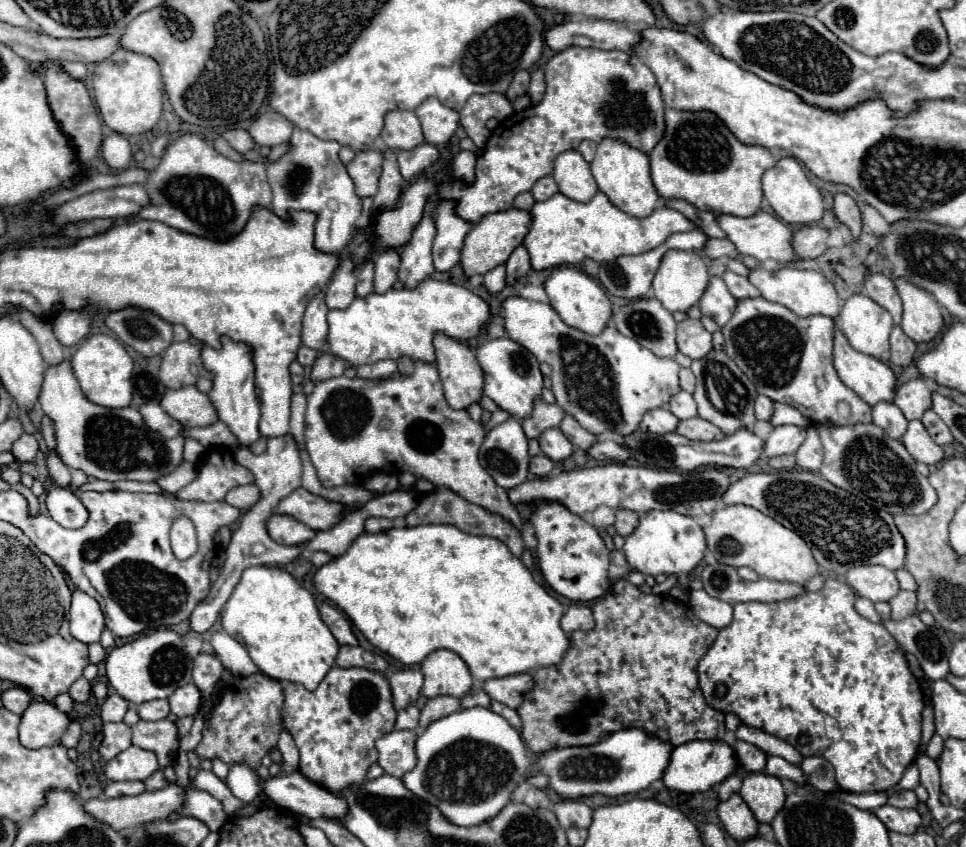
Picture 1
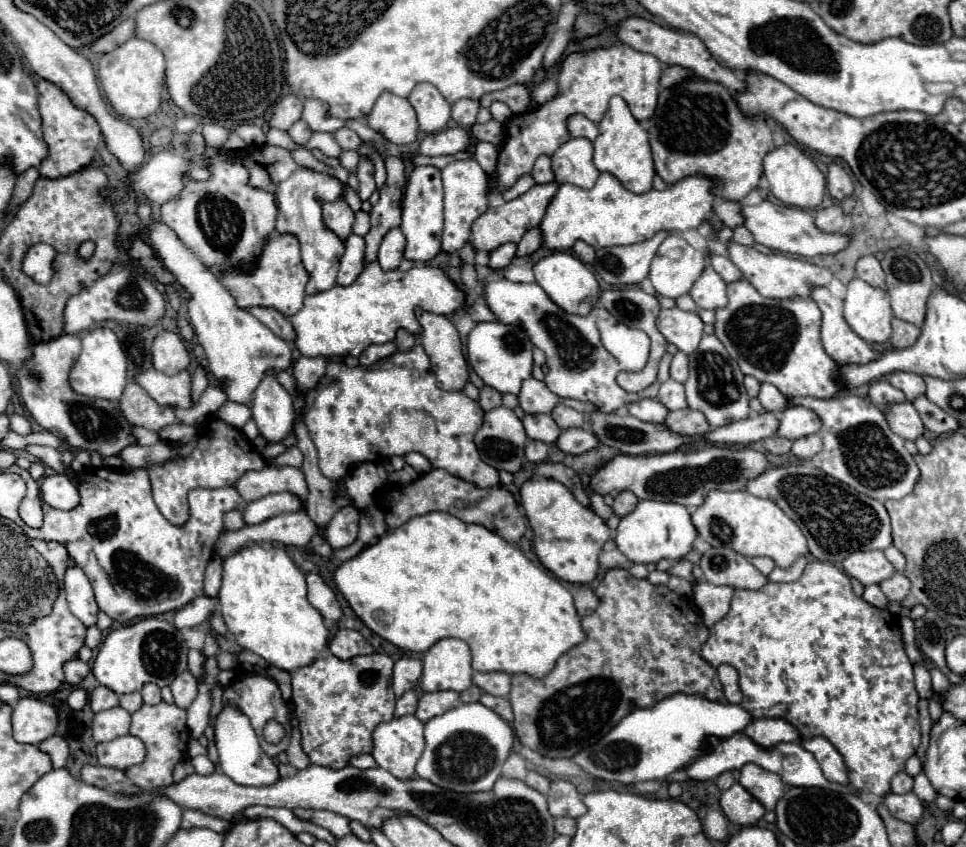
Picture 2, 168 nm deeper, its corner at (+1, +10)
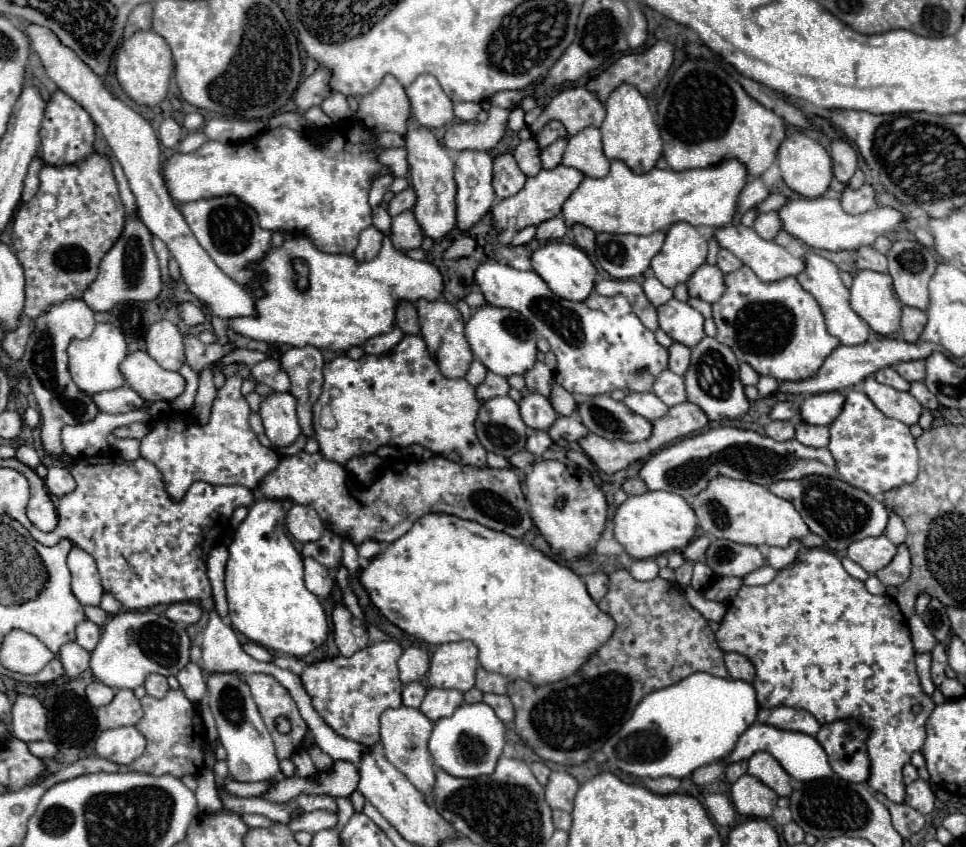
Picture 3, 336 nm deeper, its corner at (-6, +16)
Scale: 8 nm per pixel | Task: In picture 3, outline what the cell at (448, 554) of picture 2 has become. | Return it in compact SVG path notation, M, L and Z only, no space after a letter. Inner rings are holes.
M426 514L362 570L360 582L374 606L406 634L428 642L470 640L480 650L480 664L510 680L522 678L534 686L564 680L578 672L588 658L612 636L616 624L590 598L582 578L568 566L524 546L520 540L446 514Z

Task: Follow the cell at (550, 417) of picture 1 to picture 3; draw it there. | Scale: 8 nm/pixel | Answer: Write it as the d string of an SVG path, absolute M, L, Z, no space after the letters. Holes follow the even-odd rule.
M536 362L526 374L526 390L540 392L542 396L550 396L550 380L554 378L552 370L544 362Z

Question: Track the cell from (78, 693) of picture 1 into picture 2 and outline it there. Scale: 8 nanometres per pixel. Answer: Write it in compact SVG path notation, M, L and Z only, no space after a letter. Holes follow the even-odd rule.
M75 658L75 660L71 660L71 662L65 664L65 682L71 684L71 686L79 686L81 680L83 680L89 672L91 672L89 666L87 666L83 660Z

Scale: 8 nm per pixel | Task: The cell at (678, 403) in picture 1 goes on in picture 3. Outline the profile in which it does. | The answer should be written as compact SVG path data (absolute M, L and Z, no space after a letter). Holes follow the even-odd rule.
M662 370L654 382L652 392L666 404L666 406L676 406L686 402L686 394L684 394L684 384L682 384L682 376L670 372L670 370Z

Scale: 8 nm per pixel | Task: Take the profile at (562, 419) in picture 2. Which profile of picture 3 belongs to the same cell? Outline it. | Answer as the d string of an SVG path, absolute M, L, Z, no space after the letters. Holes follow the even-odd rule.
M552 380L552 392L550 392L548 400L560 416L572 416L574 414L574 408L576 408L574 396L568 390L564 390L556 380Z

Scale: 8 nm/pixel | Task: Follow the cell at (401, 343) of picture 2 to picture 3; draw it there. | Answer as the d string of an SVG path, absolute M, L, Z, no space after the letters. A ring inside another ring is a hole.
M402 300L396 308L396 324L402 328L404 334L420 334L418 328L418 316L416 316L416 306L408 300Z

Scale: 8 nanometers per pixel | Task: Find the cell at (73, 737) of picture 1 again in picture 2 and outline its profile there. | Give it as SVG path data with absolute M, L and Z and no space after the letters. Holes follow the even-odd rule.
M53 734L51 738L43 740L43 742L39 744L39 748L51 756L51 760L53 760L53 768L65 766L67 756L69 756L69 744L67 744L67 740L65 740L63 736Z

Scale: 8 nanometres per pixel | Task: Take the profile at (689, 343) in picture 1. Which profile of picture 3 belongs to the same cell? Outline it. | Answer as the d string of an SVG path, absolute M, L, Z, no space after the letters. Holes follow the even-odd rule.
M676 298L658 308L658 324L674 342L680 342L688 348L694 348L694 344L706 336L702 330L704 316L690 304Z

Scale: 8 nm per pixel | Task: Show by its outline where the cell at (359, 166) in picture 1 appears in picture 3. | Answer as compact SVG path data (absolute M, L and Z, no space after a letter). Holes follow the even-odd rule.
M380 176L372 182L372 190L370 190L370 206L378 206L384 198L384 194L390 190L390 184L392 184L392 176Z

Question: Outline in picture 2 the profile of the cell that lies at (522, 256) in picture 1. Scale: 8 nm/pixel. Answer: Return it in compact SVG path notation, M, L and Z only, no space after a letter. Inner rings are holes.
M531 228L525 232L525 236L521 238L521 242L517 244L517 258L523 258L523 256L529 256L533 254L537 248L541 246L541 236L539 236L539 228Z

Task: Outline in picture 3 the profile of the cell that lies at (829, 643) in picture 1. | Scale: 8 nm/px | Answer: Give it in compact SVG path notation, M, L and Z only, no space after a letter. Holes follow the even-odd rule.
M802 548L796 560L778 570L772 582L764 586L742 586L738 590L720 622L716 642L724 652L738 652L752 660L756 668L752 684L762 708L802 708L820 724L840 718L860 718L868 724L872 728L868 786L886 794L888 800L904 804L906 786L902 782L902 768L910 762L912 752L924 746L924 724L936 704L920 686L910 630L894 598L870 594L864 582L852 578L844 570L834 552L824 548Z

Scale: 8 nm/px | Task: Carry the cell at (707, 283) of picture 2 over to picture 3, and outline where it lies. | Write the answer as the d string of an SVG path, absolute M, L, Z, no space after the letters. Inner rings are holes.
M704 264L700 266L686 282L688 286L688 294L694 298L700 298L704 302L716 302L722 292L726 290L724 286L724 274L718 272L718 266L710 266Z

